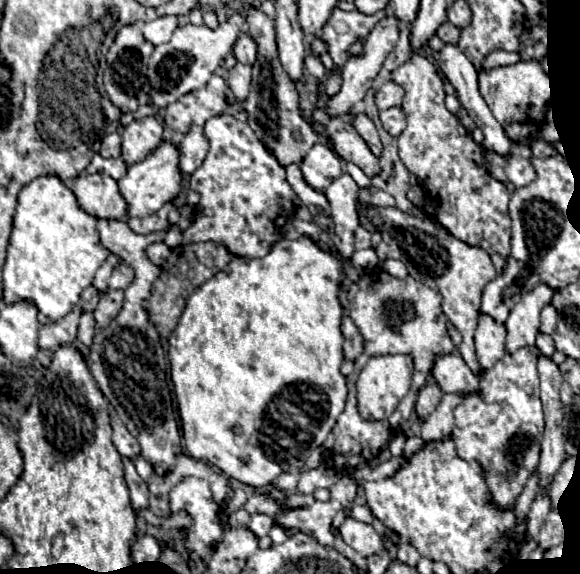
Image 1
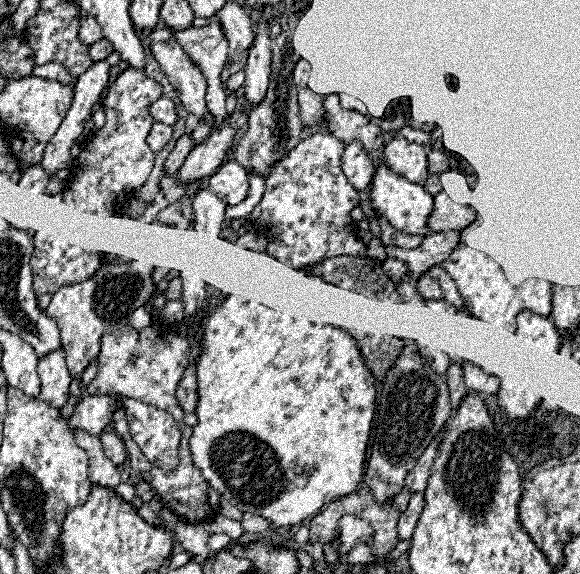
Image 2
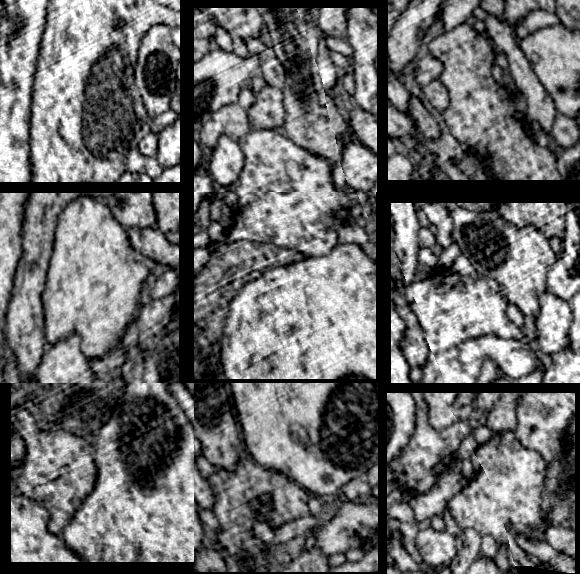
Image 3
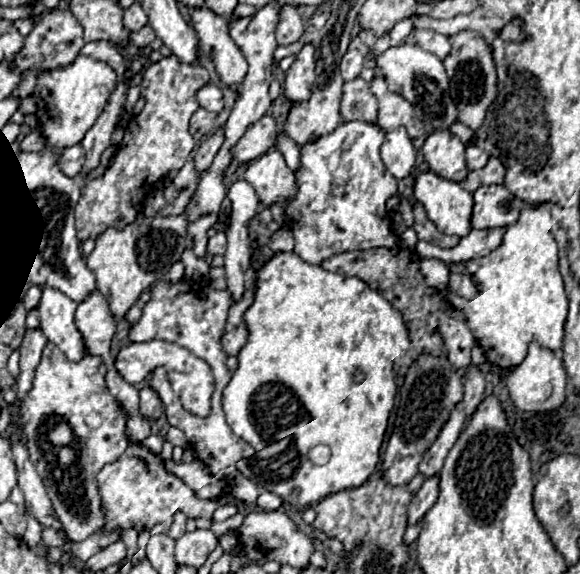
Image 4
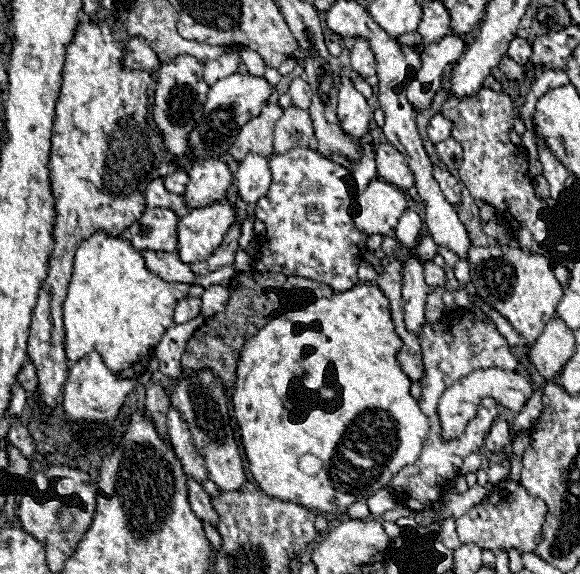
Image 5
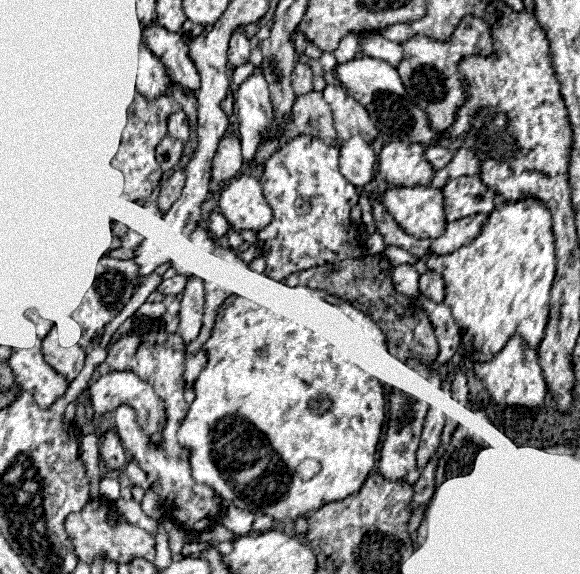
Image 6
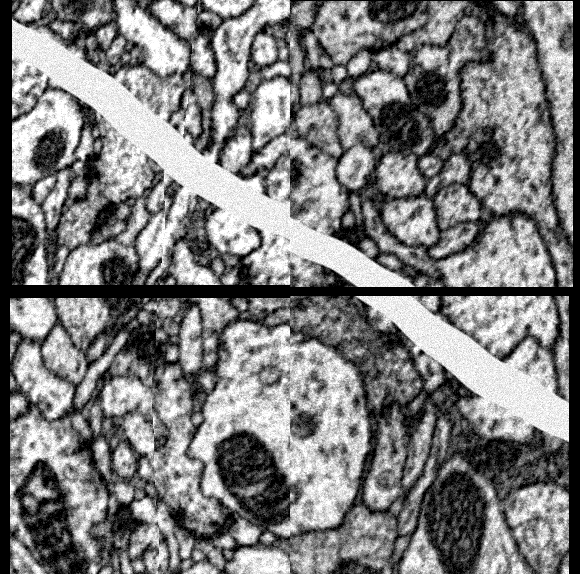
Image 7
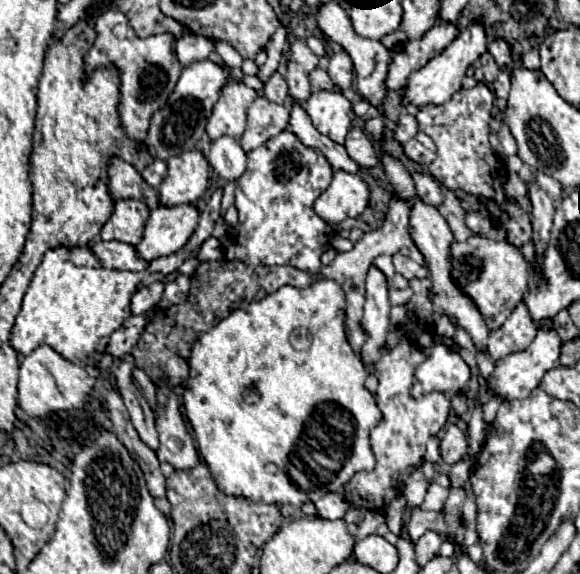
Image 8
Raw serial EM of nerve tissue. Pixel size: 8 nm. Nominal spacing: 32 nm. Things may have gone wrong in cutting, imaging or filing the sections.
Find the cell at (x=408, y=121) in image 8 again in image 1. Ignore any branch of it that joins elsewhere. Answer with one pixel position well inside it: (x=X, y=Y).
(x=390, y=95)

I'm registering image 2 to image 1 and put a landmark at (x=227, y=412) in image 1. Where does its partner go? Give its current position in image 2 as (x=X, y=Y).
(x=314, y=453)

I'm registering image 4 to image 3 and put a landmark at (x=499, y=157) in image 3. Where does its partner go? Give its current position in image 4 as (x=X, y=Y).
(x=137, y=186)

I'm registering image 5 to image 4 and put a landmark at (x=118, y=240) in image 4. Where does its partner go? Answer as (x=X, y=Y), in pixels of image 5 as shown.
(x=532, y=270)

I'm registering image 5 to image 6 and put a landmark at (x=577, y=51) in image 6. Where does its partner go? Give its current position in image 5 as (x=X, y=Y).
(x=38, y=71)

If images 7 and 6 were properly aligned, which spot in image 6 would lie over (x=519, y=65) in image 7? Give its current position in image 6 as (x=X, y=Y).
(x=530, y=65)

